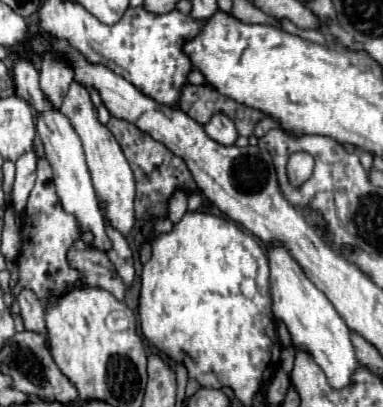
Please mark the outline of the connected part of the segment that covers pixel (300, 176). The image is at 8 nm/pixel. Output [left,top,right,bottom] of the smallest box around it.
[287,151,313,187]

